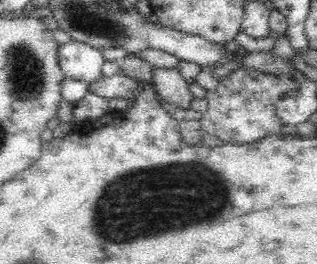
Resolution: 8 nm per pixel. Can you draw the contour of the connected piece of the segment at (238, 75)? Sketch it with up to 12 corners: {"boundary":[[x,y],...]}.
{"boundary":[[232,70],[207,92],[203,132],[249,146],[284,132],[280,96],[298,85]]}

